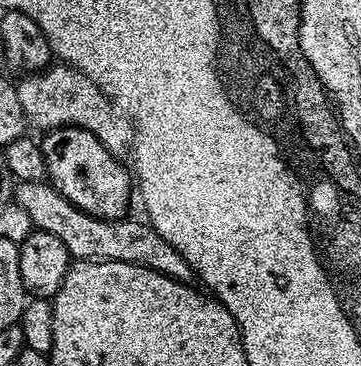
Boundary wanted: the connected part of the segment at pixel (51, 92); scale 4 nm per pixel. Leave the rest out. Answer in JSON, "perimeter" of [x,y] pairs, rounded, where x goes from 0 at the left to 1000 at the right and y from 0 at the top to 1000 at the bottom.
{"perimeter":[[[139,175],[136,186],[108,199],[61,208],[44,224],[44,235],[53,281],[64,281],[69,328],[89,350],[94,342],[97,350],[114,352],[111,358],[133,358],[211,342],[216,352],[238,352],[260,363],[319,423],[335,423],[343,407],[349,415],[360,404],[363,363],[338,311],[319,303],[313,279],[252,216],[241,216],[241,205],[230,205],[199,178]]]}

